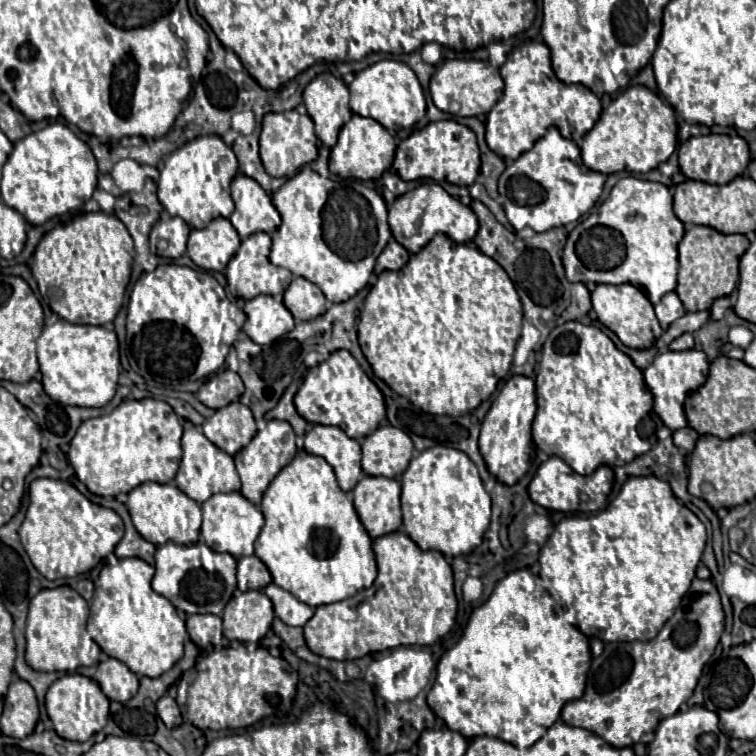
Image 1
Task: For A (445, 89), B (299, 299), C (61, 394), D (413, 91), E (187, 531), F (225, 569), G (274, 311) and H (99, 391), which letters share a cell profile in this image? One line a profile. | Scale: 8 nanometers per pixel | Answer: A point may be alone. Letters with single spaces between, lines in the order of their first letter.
A
B
C H
D
E
F
G

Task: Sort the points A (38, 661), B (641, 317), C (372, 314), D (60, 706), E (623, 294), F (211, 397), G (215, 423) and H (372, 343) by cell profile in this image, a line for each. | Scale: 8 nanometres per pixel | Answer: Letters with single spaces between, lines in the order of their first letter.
A
B E
C H
D
F
G

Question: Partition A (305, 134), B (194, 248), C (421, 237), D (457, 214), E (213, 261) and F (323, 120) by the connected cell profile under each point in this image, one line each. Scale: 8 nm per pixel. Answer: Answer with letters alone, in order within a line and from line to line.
A
B E
C D
F

